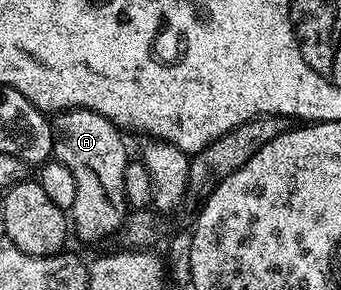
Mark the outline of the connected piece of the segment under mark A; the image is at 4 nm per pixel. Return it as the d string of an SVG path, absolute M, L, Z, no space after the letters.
M65 108L53 115L50 120L52 126L52 150L55 159L61 160L74 174L78 182L78 198L74 198L74 206L70 209L70 220L74 230L86 240L100 240L111 232L119 233L123 229L126 217L129 215L128 199L124 197L124 175L130 159L128 148L120 137L121 129L112 121L107 120L89 108Z

